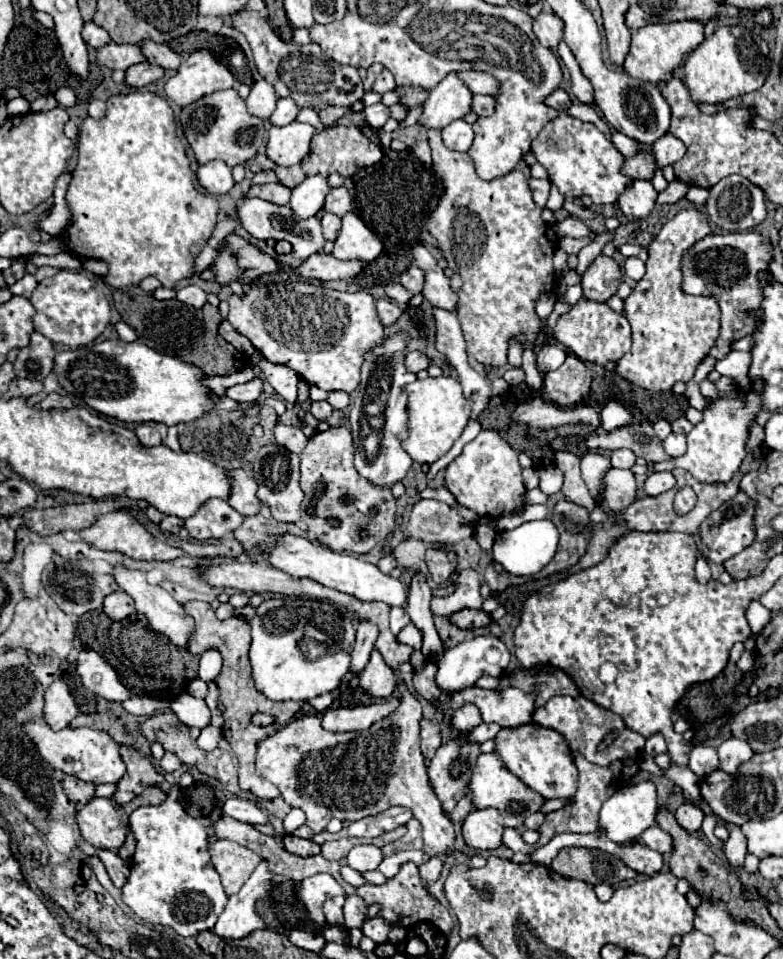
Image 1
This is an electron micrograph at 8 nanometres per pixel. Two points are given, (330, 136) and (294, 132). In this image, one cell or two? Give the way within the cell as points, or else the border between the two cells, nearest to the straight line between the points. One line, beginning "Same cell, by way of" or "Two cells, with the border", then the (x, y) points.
Two cells, with the border (266, 154), (277, 165), (297, 167), (300, 162), (304, 162), (304, 158), (309, 156), (310, 144), (312, 138), (316, 135), (317, 129)

